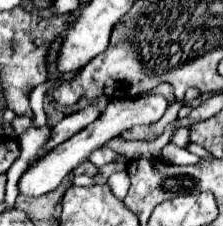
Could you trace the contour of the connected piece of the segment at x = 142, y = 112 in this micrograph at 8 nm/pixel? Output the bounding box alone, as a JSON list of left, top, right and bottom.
[19,94,169,196]

